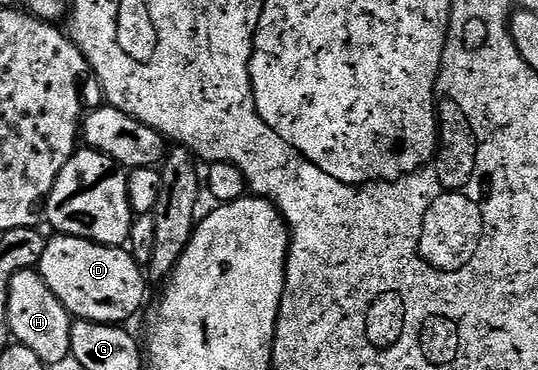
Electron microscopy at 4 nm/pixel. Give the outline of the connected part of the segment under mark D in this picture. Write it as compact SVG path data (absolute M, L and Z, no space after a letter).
M55 235L52 238L47 241L37 271L72 318L102 325L123 325L142 307L147 297L144 270L126 248L99 245L83 237Z

